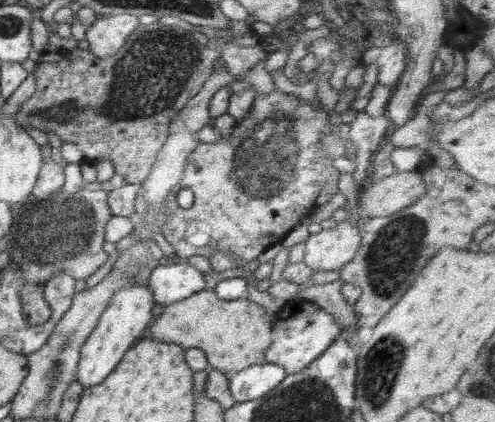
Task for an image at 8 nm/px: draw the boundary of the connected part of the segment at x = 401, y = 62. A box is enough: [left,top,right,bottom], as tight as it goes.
[361,40,407,86]

